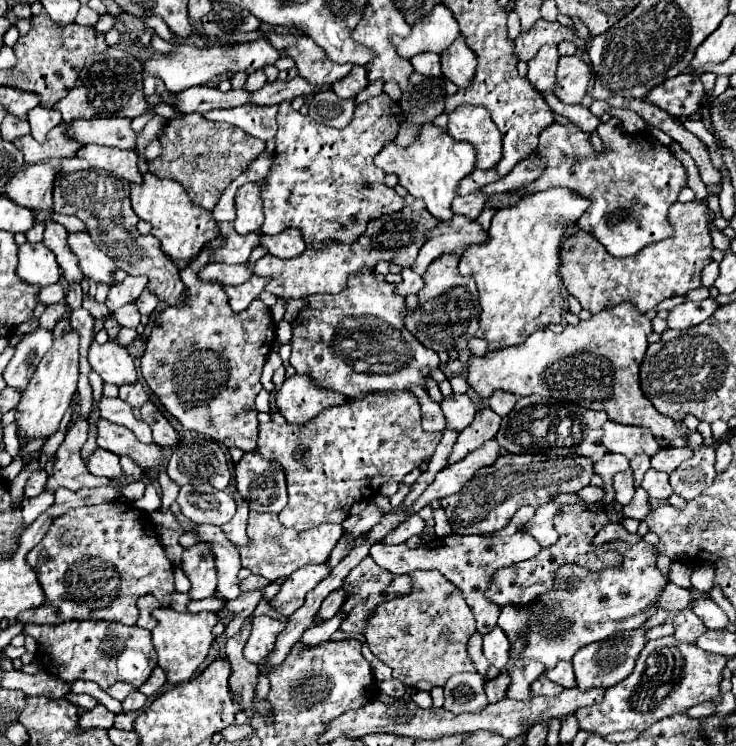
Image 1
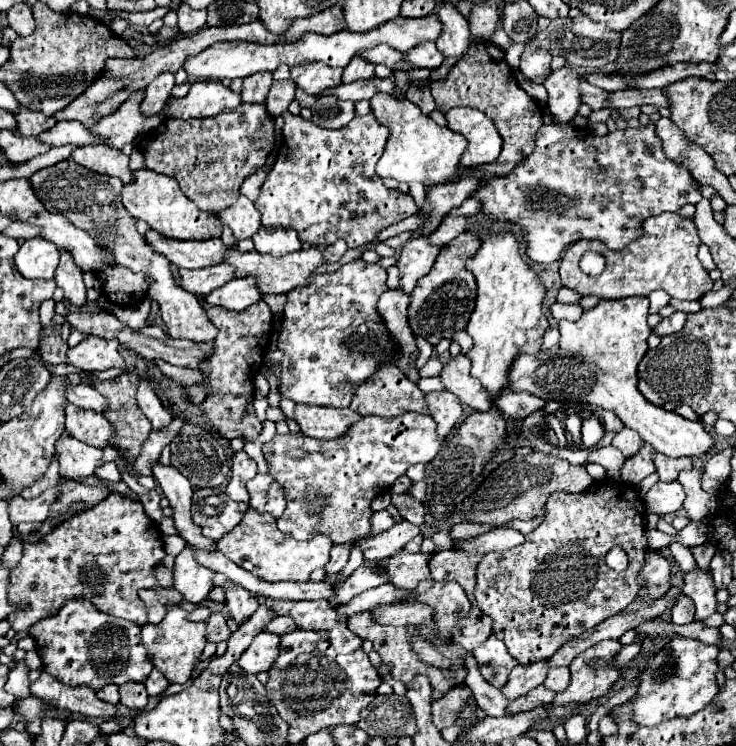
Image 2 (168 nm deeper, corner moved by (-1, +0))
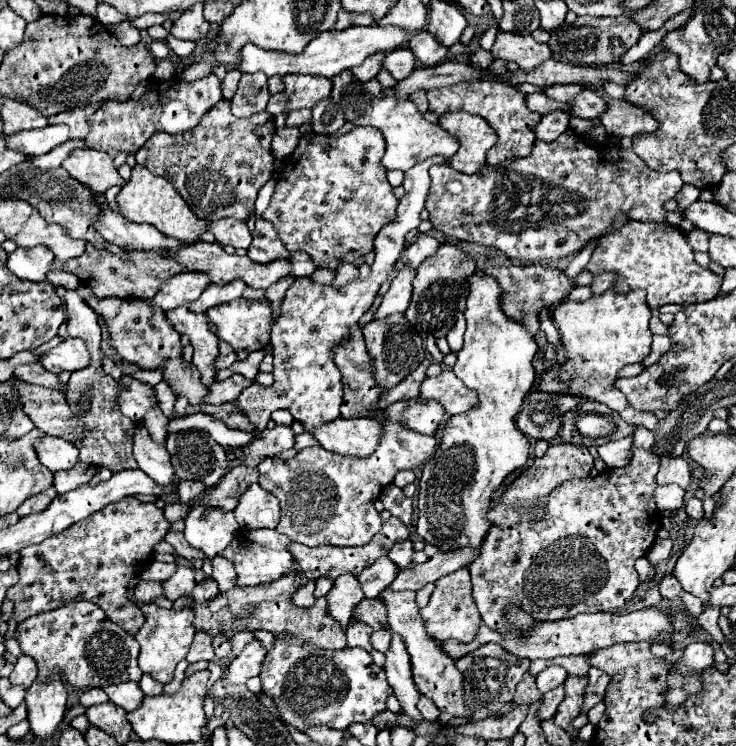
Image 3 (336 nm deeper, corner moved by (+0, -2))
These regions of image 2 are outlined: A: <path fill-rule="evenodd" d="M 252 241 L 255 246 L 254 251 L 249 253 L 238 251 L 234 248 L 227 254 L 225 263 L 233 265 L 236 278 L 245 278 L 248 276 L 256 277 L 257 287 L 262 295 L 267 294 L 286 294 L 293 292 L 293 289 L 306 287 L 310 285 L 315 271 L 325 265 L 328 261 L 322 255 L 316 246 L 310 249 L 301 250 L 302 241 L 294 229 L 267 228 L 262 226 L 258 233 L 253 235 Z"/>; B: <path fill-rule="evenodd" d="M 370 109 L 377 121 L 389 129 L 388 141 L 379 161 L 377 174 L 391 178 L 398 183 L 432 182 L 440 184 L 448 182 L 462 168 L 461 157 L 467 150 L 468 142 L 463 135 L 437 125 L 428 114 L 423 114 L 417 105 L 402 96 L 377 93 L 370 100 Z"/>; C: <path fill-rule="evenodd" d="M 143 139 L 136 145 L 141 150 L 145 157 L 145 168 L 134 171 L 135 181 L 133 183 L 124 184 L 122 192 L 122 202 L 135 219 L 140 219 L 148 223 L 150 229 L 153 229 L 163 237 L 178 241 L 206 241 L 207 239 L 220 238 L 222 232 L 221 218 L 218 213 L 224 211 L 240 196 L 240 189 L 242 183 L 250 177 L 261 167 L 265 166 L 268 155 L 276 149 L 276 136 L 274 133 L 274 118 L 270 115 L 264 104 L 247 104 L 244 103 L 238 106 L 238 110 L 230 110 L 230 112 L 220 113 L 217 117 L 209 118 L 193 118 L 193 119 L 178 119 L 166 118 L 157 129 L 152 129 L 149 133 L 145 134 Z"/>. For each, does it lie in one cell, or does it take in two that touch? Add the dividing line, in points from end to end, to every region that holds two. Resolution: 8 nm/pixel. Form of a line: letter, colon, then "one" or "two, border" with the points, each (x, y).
A: two, border (256, 249), (258, 252), (273, 256), (282, 256), (288, 252), (300, 250)
B: one
C: two, border (145, 168), (172, 176), (179, 185), (180, 190), (199, 208), (217, 214)

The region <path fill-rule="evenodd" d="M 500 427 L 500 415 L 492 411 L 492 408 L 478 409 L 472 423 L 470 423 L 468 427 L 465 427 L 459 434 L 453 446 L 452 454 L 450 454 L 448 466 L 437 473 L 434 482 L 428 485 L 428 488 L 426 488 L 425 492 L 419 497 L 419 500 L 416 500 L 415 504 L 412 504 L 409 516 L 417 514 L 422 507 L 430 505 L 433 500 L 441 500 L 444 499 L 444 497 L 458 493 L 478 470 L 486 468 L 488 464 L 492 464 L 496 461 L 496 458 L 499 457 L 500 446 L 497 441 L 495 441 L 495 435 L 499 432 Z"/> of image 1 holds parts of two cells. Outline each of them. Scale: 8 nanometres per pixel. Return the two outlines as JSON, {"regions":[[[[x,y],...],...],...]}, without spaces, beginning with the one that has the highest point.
{"regions":[[[[492,408],[478,409],[472,423],[459,434],[450,454],[449,464],[464,459],[471,451],[481,449],[489,439],[495,439],[500,427],[500,415],[492,411]]],[[[489,439],[482,445],[481,449],[471,451],[467,457],[456,463],[448,464],[437,473],[434,482],[428,485],[419,500],[412,504],[409,516],[417,514],[422,507],[430,505],[433,500],[441,500],[458,493],[478,470],[486,468],[488,464],[496,461],[496,458],[499,457],[499,449],[497,441]]]]}

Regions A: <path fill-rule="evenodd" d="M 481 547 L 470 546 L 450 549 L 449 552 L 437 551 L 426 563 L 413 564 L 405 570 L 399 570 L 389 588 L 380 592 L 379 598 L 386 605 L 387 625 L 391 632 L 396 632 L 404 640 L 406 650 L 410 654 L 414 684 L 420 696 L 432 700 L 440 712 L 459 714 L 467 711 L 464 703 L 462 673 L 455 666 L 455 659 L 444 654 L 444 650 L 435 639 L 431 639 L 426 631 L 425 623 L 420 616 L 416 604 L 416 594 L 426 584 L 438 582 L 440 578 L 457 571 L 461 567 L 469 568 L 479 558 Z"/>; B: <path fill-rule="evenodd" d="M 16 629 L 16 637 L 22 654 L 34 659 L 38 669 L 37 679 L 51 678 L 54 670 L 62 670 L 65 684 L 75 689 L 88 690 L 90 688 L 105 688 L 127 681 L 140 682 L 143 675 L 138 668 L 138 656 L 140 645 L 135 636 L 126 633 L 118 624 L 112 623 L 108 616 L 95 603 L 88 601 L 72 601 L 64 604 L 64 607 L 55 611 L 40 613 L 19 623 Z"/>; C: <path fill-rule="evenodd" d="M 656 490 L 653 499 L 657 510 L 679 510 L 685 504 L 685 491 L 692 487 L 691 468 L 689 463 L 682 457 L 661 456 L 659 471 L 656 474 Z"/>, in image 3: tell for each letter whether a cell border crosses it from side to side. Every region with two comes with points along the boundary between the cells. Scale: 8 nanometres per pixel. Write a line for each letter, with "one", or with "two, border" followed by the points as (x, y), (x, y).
A: two, border (388, 589), (410, 589), (416, 592)
B: one
C: two, border (657, 486), (674, 483), (685, 490)

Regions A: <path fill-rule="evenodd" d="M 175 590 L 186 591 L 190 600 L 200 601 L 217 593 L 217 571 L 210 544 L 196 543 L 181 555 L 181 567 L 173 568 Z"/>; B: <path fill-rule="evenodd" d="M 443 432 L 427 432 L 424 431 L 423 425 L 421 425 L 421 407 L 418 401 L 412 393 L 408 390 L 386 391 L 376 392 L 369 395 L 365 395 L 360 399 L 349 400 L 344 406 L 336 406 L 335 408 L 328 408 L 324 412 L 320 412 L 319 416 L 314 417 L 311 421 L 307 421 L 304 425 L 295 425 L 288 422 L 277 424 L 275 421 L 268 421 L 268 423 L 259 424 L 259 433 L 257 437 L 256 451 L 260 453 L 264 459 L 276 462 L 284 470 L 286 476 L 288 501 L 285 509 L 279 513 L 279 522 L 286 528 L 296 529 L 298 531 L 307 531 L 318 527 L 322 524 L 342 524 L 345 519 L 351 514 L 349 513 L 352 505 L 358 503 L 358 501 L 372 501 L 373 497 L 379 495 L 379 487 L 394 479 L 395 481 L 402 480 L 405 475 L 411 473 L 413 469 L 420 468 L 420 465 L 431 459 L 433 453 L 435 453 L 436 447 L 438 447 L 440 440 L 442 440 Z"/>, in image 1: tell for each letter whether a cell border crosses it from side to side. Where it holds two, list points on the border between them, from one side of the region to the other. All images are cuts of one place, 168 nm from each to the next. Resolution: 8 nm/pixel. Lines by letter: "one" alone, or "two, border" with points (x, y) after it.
A: two, border (181, 567), (190, 583), (186, 591)
B: one

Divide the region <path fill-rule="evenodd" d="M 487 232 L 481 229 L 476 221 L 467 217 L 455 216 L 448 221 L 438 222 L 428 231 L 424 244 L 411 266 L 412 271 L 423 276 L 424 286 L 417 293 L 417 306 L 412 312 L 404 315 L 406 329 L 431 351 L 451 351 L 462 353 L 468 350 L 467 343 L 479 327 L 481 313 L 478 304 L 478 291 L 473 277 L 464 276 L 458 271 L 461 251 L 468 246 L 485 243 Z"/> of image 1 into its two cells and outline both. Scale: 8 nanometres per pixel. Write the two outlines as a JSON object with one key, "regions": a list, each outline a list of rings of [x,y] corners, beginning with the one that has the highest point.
{"regions":[[[[455,216],[448,221],[438,222],[436,227],[428,231],[411,269],[423,276],[428,265],[443,253],[461,252],[468,246],[486,241],[487,232],[467,217]]],[[[461,252],[443,253],[432,261],[423,273],[424,286],[417,293],[417,306],[404,315],[406,329],[431,351],[451,351],[462,353],[468,350],[467,343],[479,327],[481,313],[478,304],[478,291],[473,277],[464,276],[458,271]]]]}

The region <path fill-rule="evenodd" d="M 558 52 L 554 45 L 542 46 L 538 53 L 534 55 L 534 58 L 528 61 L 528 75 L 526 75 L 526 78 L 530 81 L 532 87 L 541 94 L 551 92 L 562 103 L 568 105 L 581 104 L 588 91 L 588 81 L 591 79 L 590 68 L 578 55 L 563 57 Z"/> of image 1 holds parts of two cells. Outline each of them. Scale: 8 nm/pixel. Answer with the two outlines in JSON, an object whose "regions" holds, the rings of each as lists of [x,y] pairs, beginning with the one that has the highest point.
{"regions":[[[[544,45],[533,59],[528,61],[526,78],[541,94],[552,92],[556,79],[556,71],[560,55],[554,45]]],[[[578,55],[561,56],[558,60],[553,96],[562,103],[581,104],[591,79],[588,64]]]]}

